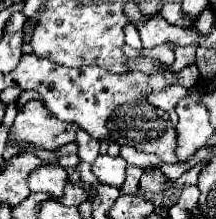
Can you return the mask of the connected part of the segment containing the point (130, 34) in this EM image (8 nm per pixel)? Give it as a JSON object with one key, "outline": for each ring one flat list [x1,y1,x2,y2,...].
{"outline":[[127,24,127,26,123,28,123,34,125,34,125,44,129,44,129,46,135,48,135,50,141,50,141,48,143,48,143,46,141,46,141,40,139,40,139,32,135,30,133,24]]}

